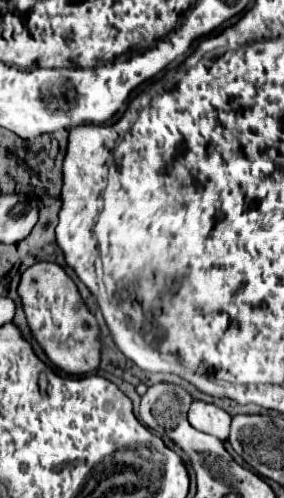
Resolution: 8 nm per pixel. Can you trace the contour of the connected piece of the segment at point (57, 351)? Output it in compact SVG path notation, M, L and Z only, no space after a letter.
M35 263L23 271L17 287L21 307L33 339L41 345L47 359L71 375L95 371L99 365L99 329L95 317L81 303L79 291L57 263Z

